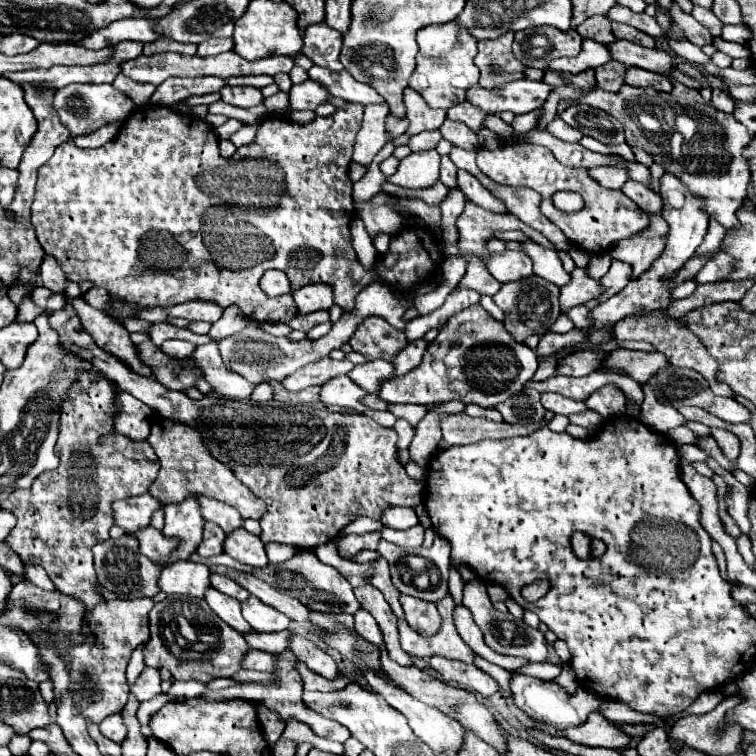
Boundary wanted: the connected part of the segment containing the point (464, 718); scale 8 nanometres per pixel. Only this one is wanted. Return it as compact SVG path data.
M378 647L378 657L380 657L380 667L382 667L382 671L386 673L386 677L388 677L392 683L400 685L400 689L408 691L412 697L420 699L420 701L426 703L426 705L434 705L436 709L442 709L444 713L450 713L454 719L458 719L464 727L468 727L470 731L474 731L478 737L482 737L484 741L490 741L490 745L498 745L498 747L504 751L504 737L502 737L502 733L498 731L498 725L496 725L494 715L476 699L474 693L468 693L468 691L464 691L464 689L446 685L446 683L434 679L430 673L416 669L414 665L402 667L402 665L394 663L394 661L388 657L388 653L386 653L384 647Z

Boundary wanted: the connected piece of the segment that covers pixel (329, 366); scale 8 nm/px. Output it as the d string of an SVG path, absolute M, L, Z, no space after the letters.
M330 357L314 363L314 365L306 365L302 369L298 369L296 373L288 375L282 381L282 387L288 391L302 391L310 385L324 385L330 377L338 377L344 373L350 373L350 369L354 367L354 363L350 363L348 359L344 361L334 361Z

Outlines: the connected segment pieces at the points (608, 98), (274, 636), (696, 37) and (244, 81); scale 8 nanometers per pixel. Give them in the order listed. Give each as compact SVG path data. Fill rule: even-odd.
M622 85L618 93L594 87L582 97L582 103L618 117L618 121L624 125L626 143L630 147L650 151L654 161L658 161L666 171L674 173L680 181L686 181L692 193L706 199L704 211L708 211L708 215L720 221L726 229L734 229L734 225L738 225L736 211L748 199L746 187L750 181L750 169L742 149L750 143L752 135L734 115L726 115L714 107L706 109L706 105L682 105L672 101L666 93L654 91L652 87L644 89L632 85ZM640 115L654 117L658 121L658 129L646 129L640 123Z
M278 631L278 633L252 633L246 637L250 641L252 649L268 651L268 653L282 653L288 649L288 635L290 631Z
M672 3L670 13L672 13L672 19L680 25L680 29L684 31L684 35L686 35L686 39L688 39L690 43L694 43L694 45L698 45L698 47L704 47L704 45L712 43L714 37L710 35L710 31L708 31L704 25L700 25L698 21L694 21L692 15L682 13L680 7L676 7L676 3Z
M250 75L250 77L230 77L226 79L228 85L250 85L250 87L266 87L274 83L274 77L266 77L266 75Z

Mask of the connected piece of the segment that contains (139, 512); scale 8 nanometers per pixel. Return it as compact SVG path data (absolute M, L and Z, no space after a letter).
M144 493L138 497L130 497L126 501L114 501L114 519L116 525L126 529L126 533L136 533L138 529L148 527L152 513L160 507L162 503L156 497Z

